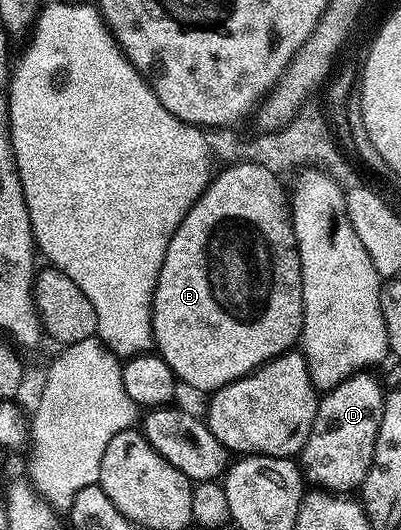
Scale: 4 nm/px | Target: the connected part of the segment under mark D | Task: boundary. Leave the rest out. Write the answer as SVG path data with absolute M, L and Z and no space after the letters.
M372 375L347 377L336 388L319 398L310 435L298 454L300 471L309 486L333 495L348 495L359 490L374 459L378 427L382 427L385 386Z

